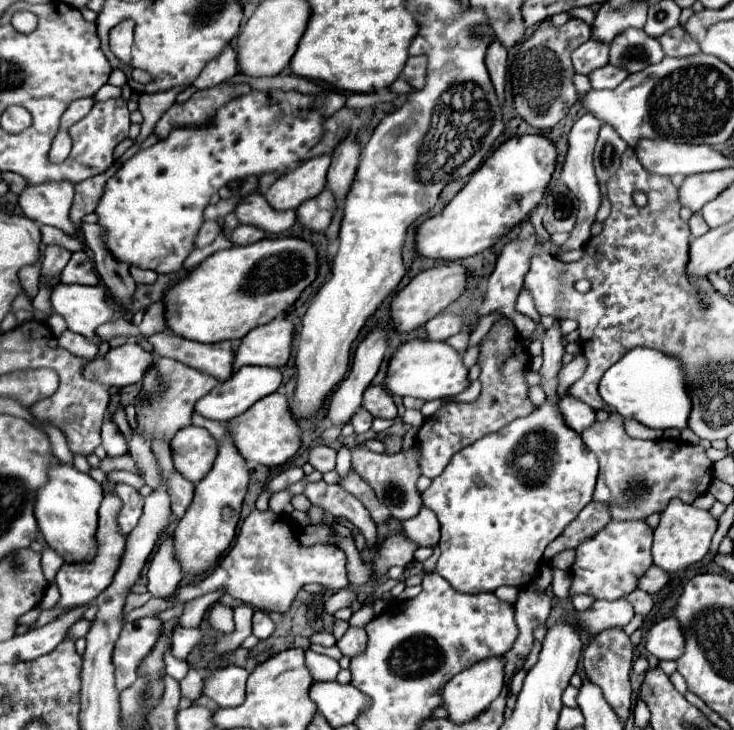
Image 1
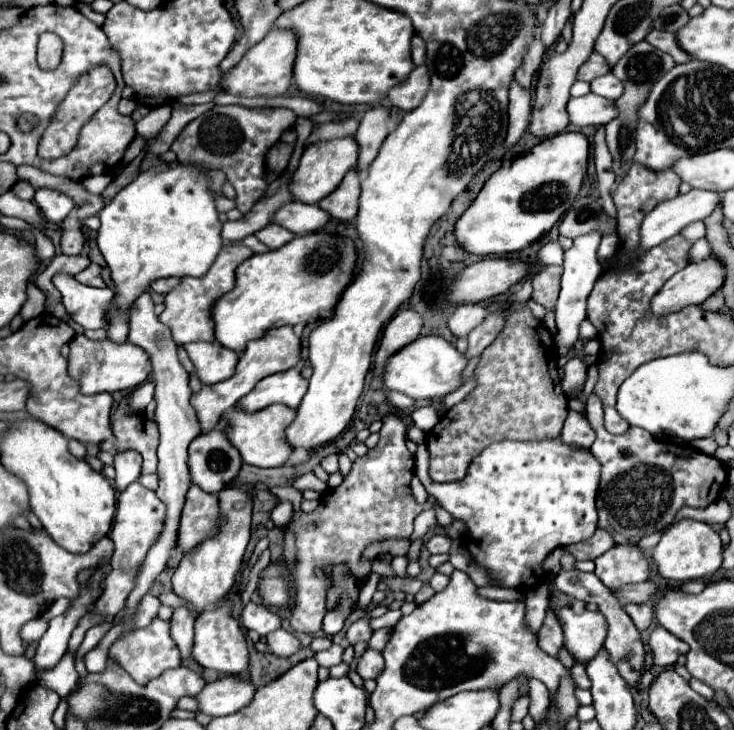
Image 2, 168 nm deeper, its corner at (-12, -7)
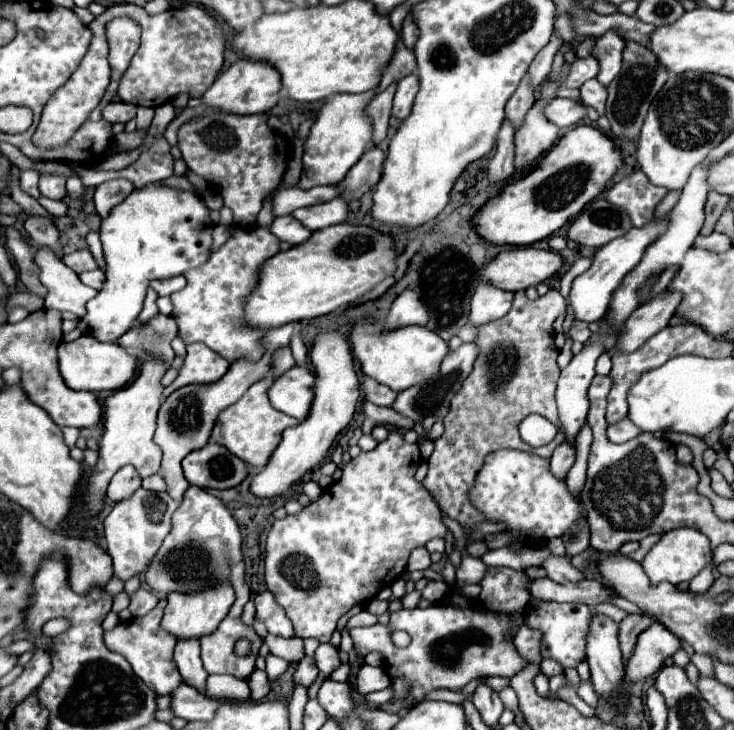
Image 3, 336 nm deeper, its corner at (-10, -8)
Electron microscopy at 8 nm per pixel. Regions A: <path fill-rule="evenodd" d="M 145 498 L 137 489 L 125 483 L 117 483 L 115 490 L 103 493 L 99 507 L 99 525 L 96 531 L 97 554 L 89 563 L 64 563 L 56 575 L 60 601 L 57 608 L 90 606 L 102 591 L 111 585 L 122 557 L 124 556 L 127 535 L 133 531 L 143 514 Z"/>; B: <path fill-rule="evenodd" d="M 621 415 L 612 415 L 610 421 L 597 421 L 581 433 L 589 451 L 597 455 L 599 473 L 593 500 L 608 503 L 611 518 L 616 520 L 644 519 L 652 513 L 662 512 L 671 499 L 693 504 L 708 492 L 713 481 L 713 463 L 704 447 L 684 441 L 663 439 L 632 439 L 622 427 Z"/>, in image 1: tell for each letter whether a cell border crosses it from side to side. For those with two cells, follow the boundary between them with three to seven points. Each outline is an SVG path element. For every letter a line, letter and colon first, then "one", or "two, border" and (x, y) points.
A: two, border (115, 490), (121, 500), (116, 522), (119, 530), (126, 536)
B: one

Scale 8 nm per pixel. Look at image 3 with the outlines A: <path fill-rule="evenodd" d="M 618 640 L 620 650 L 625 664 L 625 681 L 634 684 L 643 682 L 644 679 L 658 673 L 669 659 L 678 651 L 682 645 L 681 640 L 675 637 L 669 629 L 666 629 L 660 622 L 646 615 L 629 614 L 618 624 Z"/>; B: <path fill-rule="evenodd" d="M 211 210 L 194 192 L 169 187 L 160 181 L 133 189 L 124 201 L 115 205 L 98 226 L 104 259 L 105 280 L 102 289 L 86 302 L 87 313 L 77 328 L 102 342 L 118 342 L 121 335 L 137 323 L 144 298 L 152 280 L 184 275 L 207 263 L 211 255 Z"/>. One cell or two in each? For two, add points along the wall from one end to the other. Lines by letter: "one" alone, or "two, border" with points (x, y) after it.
A: two, border (655, 622), (652, 622), (637, 637), (635, 646), (626, 662)
B: one

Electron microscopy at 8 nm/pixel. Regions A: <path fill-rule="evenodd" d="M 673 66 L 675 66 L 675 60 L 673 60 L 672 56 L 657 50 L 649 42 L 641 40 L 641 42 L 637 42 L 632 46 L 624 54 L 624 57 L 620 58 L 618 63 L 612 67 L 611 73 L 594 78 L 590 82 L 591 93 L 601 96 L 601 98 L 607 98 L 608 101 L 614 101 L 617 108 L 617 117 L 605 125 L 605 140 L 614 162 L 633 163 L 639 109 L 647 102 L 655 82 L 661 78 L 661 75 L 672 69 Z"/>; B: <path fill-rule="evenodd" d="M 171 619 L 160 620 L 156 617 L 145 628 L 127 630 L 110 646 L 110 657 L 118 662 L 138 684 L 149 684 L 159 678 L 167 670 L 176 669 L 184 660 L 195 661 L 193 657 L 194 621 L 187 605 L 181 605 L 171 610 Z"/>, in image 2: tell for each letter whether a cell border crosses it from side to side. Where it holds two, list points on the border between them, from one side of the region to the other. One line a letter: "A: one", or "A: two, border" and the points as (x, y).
A: two, border (610, 73), (622, 84), (620, 95), (615, 101)
B: two, border (169, 620), (171, 640), (183, 660)

